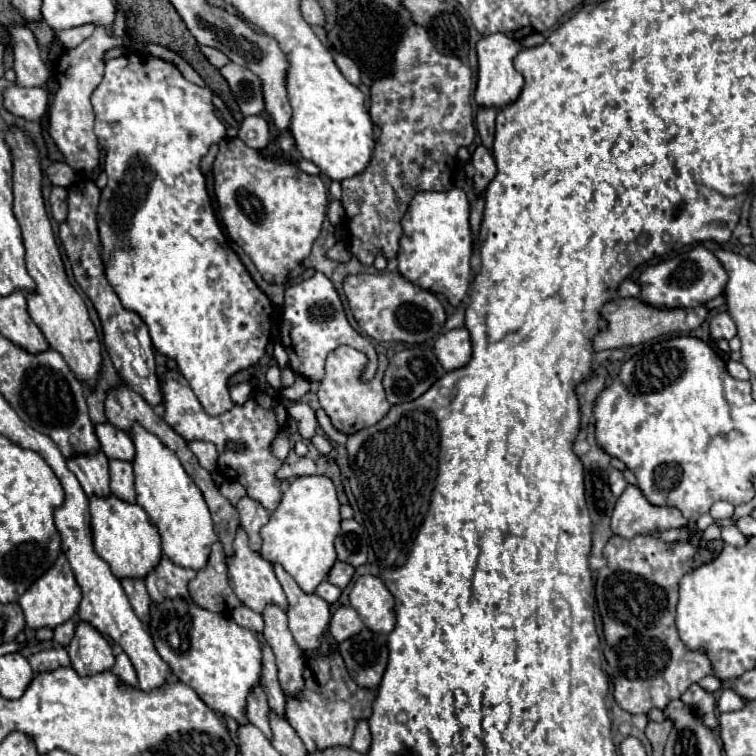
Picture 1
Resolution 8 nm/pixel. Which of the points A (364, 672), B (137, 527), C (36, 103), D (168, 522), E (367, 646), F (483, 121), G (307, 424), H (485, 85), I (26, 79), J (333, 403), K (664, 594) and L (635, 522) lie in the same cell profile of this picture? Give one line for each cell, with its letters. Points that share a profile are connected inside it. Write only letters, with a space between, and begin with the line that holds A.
A E
B
C
D
F
G
H
I
J
K
L

